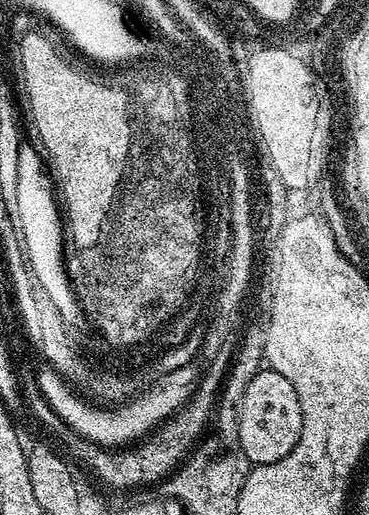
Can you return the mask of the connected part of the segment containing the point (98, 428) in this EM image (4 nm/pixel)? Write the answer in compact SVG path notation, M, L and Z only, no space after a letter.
M41 366L37 375L42 395L69 429L96 444L115 449L145 438L164 420L173 416L191 396L190 385L188 387L186 382L176 381L177 379L160 379L148 391L143 390L137 394L132 407L118 411L118 413L100 413L94 409L86 409L78 399L74 399L68 393L68 389L54 377L51 366Z

